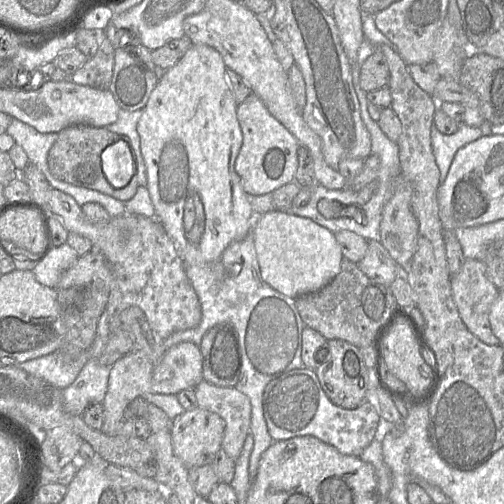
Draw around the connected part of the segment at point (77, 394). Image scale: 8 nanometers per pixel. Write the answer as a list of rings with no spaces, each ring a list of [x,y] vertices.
[[[96,357],[90,358],[76,379],[62,389],[64,412],[82,415],[89,405],[102,403],[107,391],[110,367],[100,364]]]

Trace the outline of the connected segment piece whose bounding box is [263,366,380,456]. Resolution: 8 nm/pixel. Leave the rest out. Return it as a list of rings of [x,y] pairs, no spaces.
[[[305,366],[284,372],[267,384],[263,393],[263,413],[274,441],[311,435],[350,456],[359,456],[372,442],[380,420],[376,409],[367,401],[355,409],[333,404],[316,372]]]

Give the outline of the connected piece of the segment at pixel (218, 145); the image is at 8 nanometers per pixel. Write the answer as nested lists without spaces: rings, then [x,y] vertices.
[[[193,44],[159,79],[137,124],[155,215],[173,240],[183,263],[215,261],[231,243],[252,231],[254,213],[248,199],[251,195],[245,193],[234,169],[243,142],[237,106],[220,53],[208,45]]]

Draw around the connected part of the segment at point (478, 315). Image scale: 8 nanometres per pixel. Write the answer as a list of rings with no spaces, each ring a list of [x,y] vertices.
[[[465,259],[460,271],[451,276],[450,283],[453,300],[467,329],[483,343],[492,346],[499,345],[499,340],[493,334],[490,326],[489,313],[500,290],[489,280],[483,261]]]

